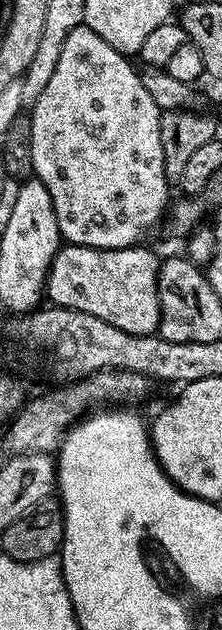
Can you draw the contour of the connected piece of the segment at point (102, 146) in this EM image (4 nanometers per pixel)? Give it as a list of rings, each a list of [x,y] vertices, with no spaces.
[[[85,26],[73,29],[65,38],[65,46],[61,46],[61,58],[57,58],[57,70],[53,70],[53,78],[49,78],[49,86],[41,90],[35,99],[31,112],[31,164],[35,167],[34,179],[40,180],[49,190],[49,198],[53,198],[53,210],[57,214],[59,235],[66,243],[80,244],[90,248],[134,248],[150,234],[151,228],[160,227],[169,208],[167,187],[169,181],[165,174],[165,154],[161,150],[161,109],[157,102],[145,90],[142,75],[131,65],[132,61],[122,52],[113,50],[105,38],[93,34]]]

